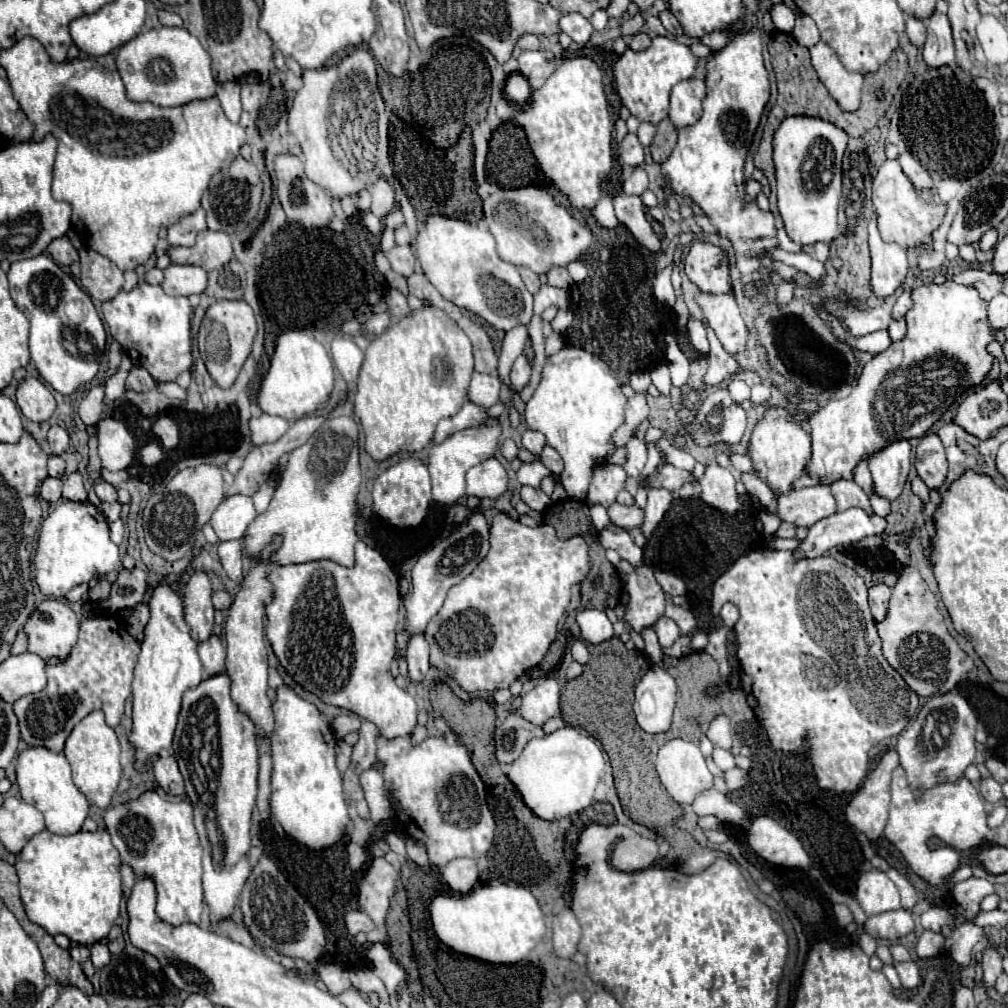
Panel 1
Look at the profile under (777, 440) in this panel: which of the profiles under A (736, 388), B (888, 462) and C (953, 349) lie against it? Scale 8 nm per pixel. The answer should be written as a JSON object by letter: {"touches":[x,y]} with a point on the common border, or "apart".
{"A":"apart","B":"apart","C":{"touches":[810,451]}}

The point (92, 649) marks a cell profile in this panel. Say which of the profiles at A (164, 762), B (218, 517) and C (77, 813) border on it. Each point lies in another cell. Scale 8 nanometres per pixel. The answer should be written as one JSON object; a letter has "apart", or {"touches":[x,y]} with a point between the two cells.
{"A":"apart","B":"apart","C":{"touches":[45,747]}}

